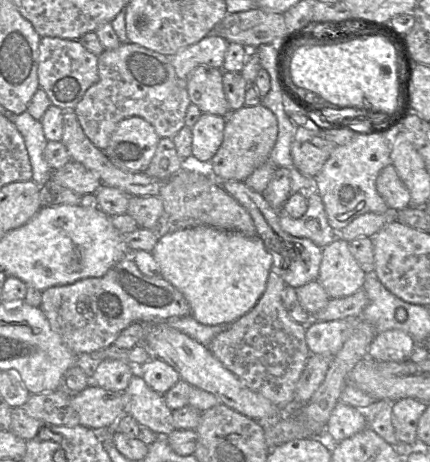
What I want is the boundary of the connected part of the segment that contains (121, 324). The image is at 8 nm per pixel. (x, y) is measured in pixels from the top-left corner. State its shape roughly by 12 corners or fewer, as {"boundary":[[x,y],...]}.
{"boundary":[[131,256],[100,278],[41,293],[77,355],[132,323],[190,315],[182,293]]}

